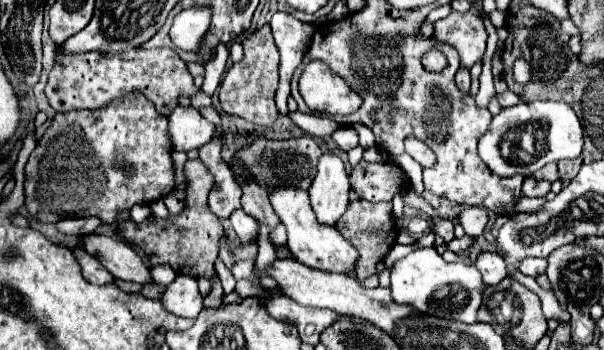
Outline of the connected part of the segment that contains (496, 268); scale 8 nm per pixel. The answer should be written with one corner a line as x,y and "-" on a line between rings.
480,252
476,260
476,268
482,274
482,280
486,286
498,284
502,278
508,276
506,264
498,252

